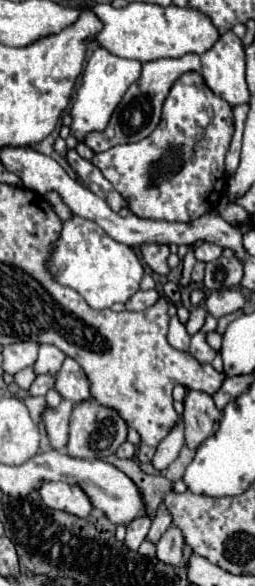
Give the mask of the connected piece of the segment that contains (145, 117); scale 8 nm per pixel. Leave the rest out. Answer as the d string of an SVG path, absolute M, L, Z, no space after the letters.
M185 54L181 58L167 58L167 60L151 60L151 62L143 64L141 78L135 84L131 84L131 88L125 92L125 96L123 96L121 104L115 108L107 128L103 132L89 132L83 142L93 152L105 152L111 146L139 142L139 140L147 138L161 120L161 106L163 106L163 100L169 94L169 88L173 86L173 82L181 74L191 72L191 70L195 70L195 72L201 70L201 60L199 60L197 54Z

